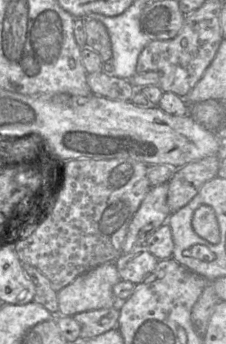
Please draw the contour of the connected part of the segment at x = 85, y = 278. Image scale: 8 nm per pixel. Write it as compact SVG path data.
M106 262L77 276L57 292L59 313L77 313L118 305L113 286L121 280L115 262Z

